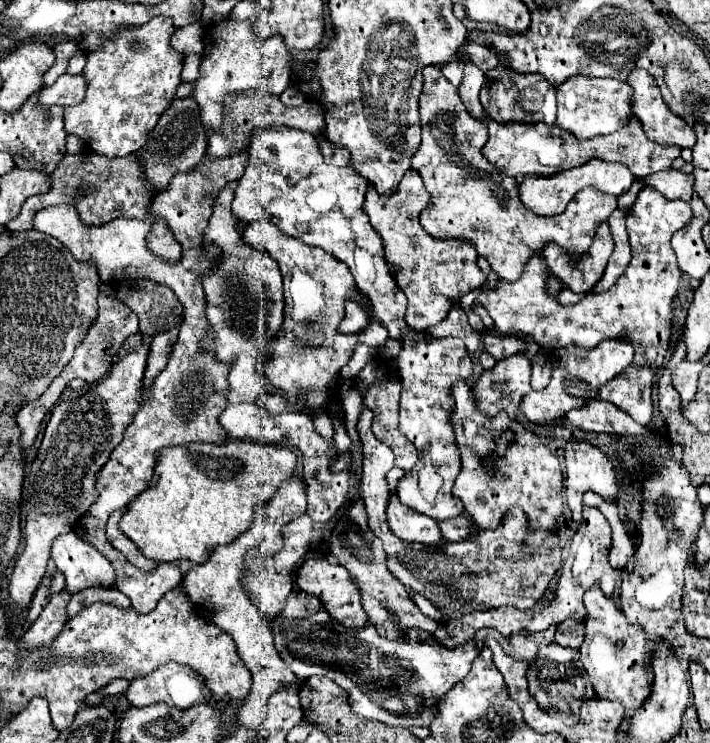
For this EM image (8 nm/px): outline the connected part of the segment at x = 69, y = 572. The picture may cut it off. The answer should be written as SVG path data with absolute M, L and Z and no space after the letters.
M66 533L52 543L52 561L66 577L66 589L78 593L88 587L114 587L112 563L76 533Z

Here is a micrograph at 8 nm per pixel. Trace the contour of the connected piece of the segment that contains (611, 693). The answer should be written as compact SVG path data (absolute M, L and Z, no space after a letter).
M590 587L590 591L586 591L584 607L586 607L588 613L586 613L586 619L584 619L584 643L580 645L580 663L582 663L582 669L586 671L590 683L594 685L596 695L598 697L614 697L614 699L622 701L626 709L642 707L646 697L650 695L650 685L652 685L652 679L650 679L652 671L648 667L644 667L646 655L650 653L646 633L640 631L642 627L628 625L622 609L616 605L614 597L606 597L600 587Z

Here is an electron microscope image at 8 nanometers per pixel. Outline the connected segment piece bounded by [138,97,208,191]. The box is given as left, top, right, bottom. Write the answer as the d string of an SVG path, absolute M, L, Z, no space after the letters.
M192 97L174 99L172 107L162 115L158 125L150 133L146 149L138 153L142 165L146 167L144 179L148 179L156 191L166 189L170 179L176 173L190 171L200 163L202 155L206 153L206 143L208 143L206 129L202 127L202 121L198 119L198 105L194 103L194 99Z

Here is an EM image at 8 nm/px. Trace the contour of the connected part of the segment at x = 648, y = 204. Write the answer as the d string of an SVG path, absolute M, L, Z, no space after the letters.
M644 187L638 193L636 203L632 205L632 209L626 215L626 227L628 227L630 245L632 245L632 259L630 259L626 271L614 283L614 287L610 287L604 293L588 291L584 295L584 299L576 305L560 305L558 299L546 291L546 281L548 281L550 271L548 271L544 257L534 255L534 259L530 259L530 263L526 263L524 273L520 275L518 281L506 283L504 279L498 279L490 289L486 289L484 293L480 293L476 297L474 305L484 307L488 311L488 315L492 317L492 321L500 333L532 337L538 345L544 345L546 349L560 349L560 347L566 347L572 343L576 343L576 345L598 345L600 341L606 341L606 339L624 339L630 345L634 345L634 349L636 349L634 363L626 371L622 371L620 379L610 379L610 383L606 383L600 389L598 397L602 401L614 403L618 409L628 413L636 423L650 425L650 419L652 419L652 397L650 395L652 395L654 371L648 365L662 361L670 349L672 299L680 291L680 275L682 275L682 271L676 265L676 255L670 247L670 239L678 229L682 229L682 227L686 227L686 223L690 223L690 217L692 217L692 209L684 201L670 201L670 199L662 197L658 191L654 191L652 187Z

